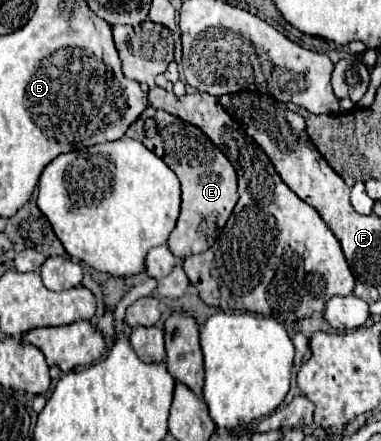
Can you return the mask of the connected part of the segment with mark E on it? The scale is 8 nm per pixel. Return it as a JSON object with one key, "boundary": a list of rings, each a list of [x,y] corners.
{"boundary":[[[151,105],[139,115],[125,135],[141,141],[147,149],[161,157],[181,181],[181,213],[167,241],[171,253],[185,259],[207,251],[215,243],[237,203],[237,173],[229,159],[201,129]]]}

